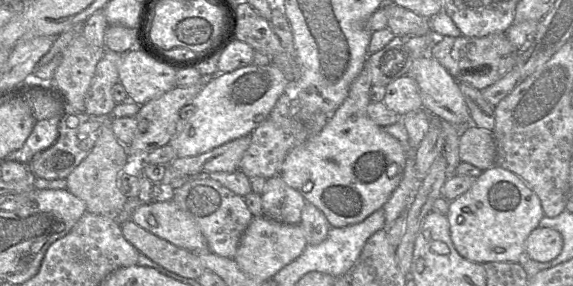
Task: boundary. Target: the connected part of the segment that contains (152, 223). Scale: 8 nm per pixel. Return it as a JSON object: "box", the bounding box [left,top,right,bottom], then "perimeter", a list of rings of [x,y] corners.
{"box":[131,200,209,252],"perimeter":[[[173,200],[143,204],[135,209],[131,220],[178,247],[194,252],[209,251],[196,222]]]}

